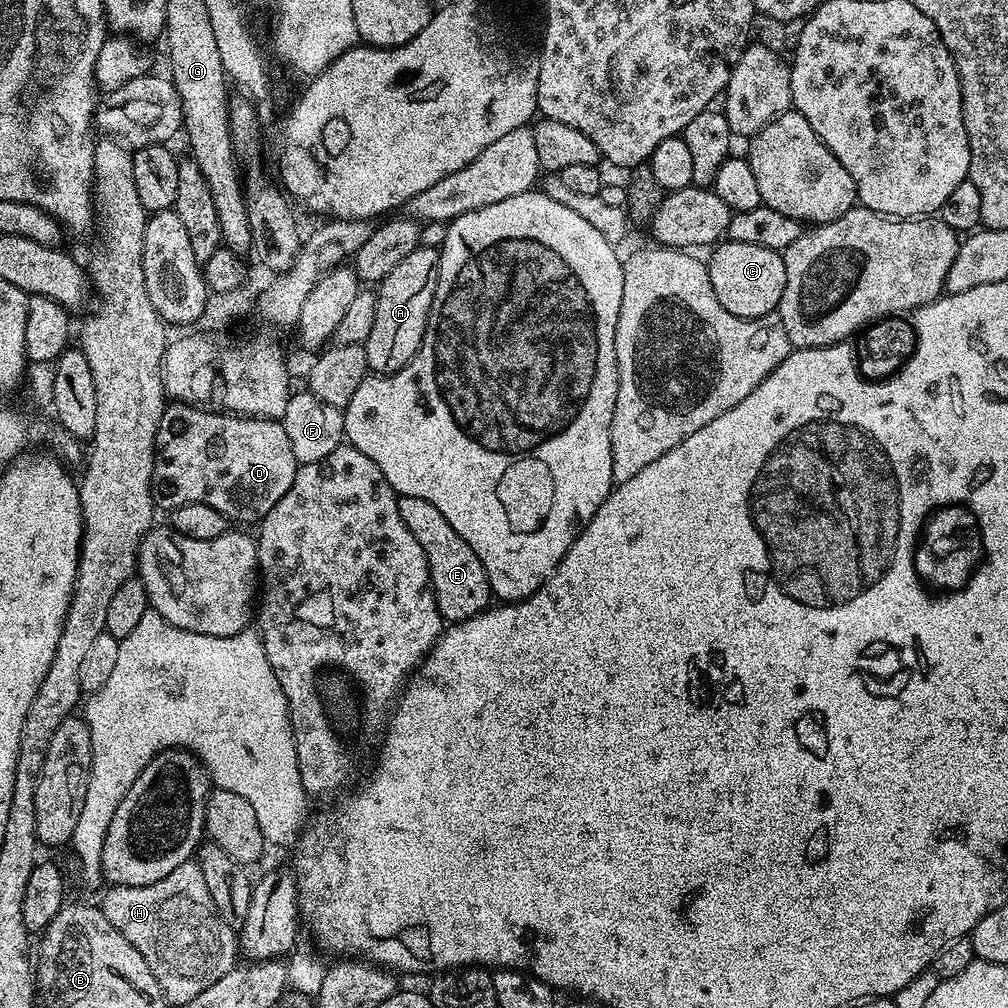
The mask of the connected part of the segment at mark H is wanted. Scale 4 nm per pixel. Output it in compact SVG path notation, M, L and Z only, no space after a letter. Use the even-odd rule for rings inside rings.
M194 862L178 866L166 878L154 882L150 886L115 886L107 889L104 901L99 901L99 908L104 911L110 926L118 930L146 958L146 966L154 974L160 992L169 1005L181 1006L197 998L208 986L214 985L223 975L238 964L238 936L233 925L220 917L220 912L214 906L214 898L210 898L210 890L206 890L206 880Z

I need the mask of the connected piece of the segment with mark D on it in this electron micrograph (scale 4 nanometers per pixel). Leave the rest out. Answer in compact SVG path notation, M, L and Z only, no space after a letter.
M172 402L165 407L156 429L156 465L152 471L152 491L159 507L161 504L165 510L171 510L183 504L205 504L206 506L214 506L214 510L218 510L218 514L222 514L229 522L236 523L237 520L240 523L237 525L240 526L248 526L244 524L252 523L255 525L263 520L266 514L270 514L270 510L274 510L278 498L282 498L282 494L286 494L286 490L290 490L298 467L294 458L294 450L290 450L290 438L286 438L286 430L280 420L264 420L260 416L242 416L229 414L224 410L219 411L207 412L204 406L193 406L183 402Z

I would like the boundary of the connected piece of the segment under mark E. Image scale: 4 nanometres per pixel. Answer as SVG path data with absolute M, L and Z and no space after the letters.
M400 496L398 514L402 514L402 522L406 522L406 530L414 534L418 546L422 546L422 554L426 554L432 593L445 621L448 624L461 624L463 620L468 620L489 607L493 594L486 570L478 554L470 550L462 534L458 534L458 530L454 530L454 526L450 526L450 522L442 518L442 513L436 507L430 506L426 498Z

